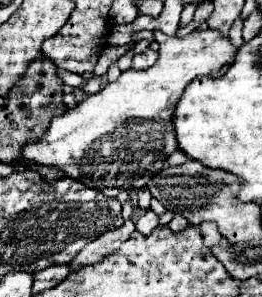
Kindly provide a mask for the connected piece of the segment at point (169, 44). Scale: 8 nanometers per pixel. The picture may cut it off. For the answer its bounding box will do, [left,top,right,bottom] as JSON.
[23,29,237,197]

